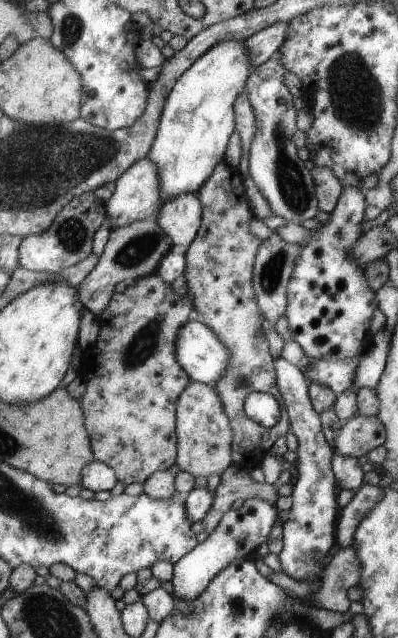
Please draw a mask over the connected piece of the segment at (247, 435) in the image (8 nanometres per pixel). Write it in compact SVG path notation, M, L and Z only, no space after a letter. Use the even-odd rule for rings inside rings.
M224 160L218 161L210 177L198 187L196 193L201 203L201 220L184 254L186 269L185 296L192 303L197 317L226 347L228 361L226 370L212 383L218 393L222 409L232 429L230 441L231 463L251 470L259 466L265 453L280 435L290 429L287 409L276 385L273 359L268 341L260 323L260 311L252 287L252 268L260 239L252 237L248 223L253 218L245 198L242 169L232 168ZM262 391L272 395L279 407L279 418L272 426L261 426L246 417L243 401L252 392Z

